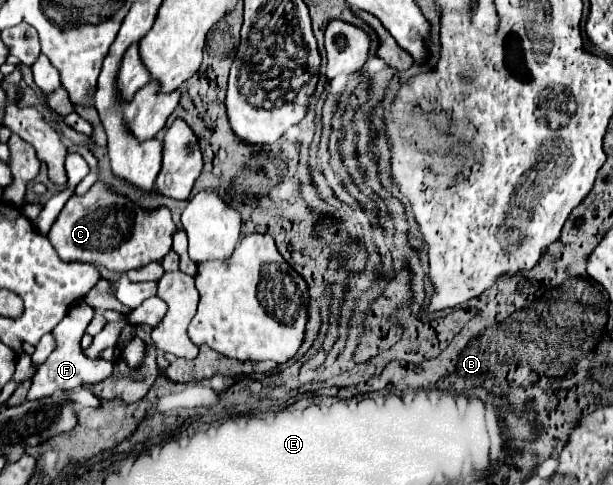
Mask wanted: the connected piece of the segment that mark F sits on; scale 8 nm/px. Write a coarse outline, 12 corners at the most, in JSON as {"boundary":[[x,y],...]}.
{"boundary":[[80,303],[56,325],[58,347],[26,399],[80,391],[112,377],[114,361],[84,357],[94,309]]}

